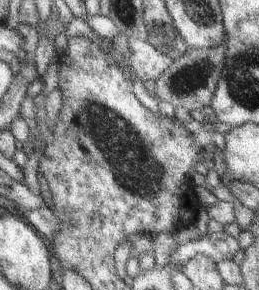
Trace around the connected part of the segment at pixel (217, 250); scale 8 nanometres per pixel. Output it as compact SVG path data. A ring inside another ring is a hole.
M227 232L205 233L201 238L180 245L169 257L169 264L175 267L183 265L199 253L211 257L213 261L232 260L239 252L239 243Z

